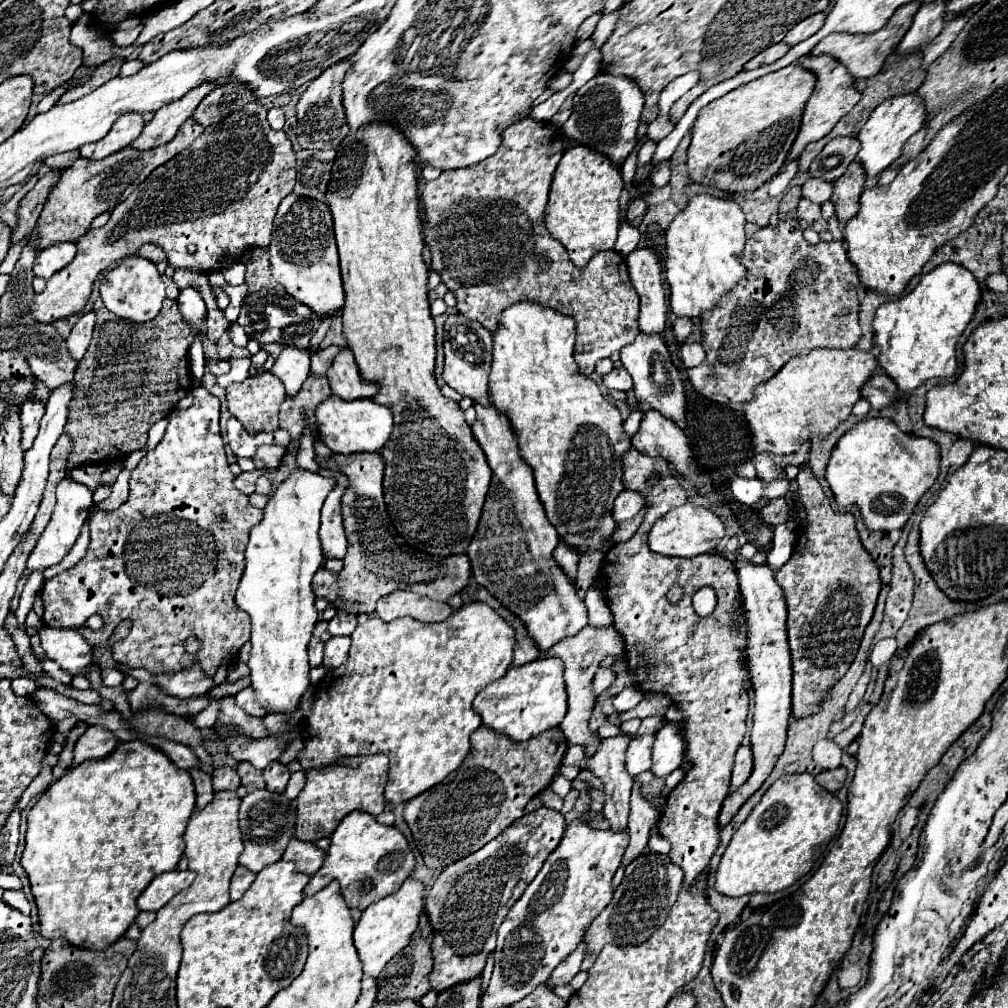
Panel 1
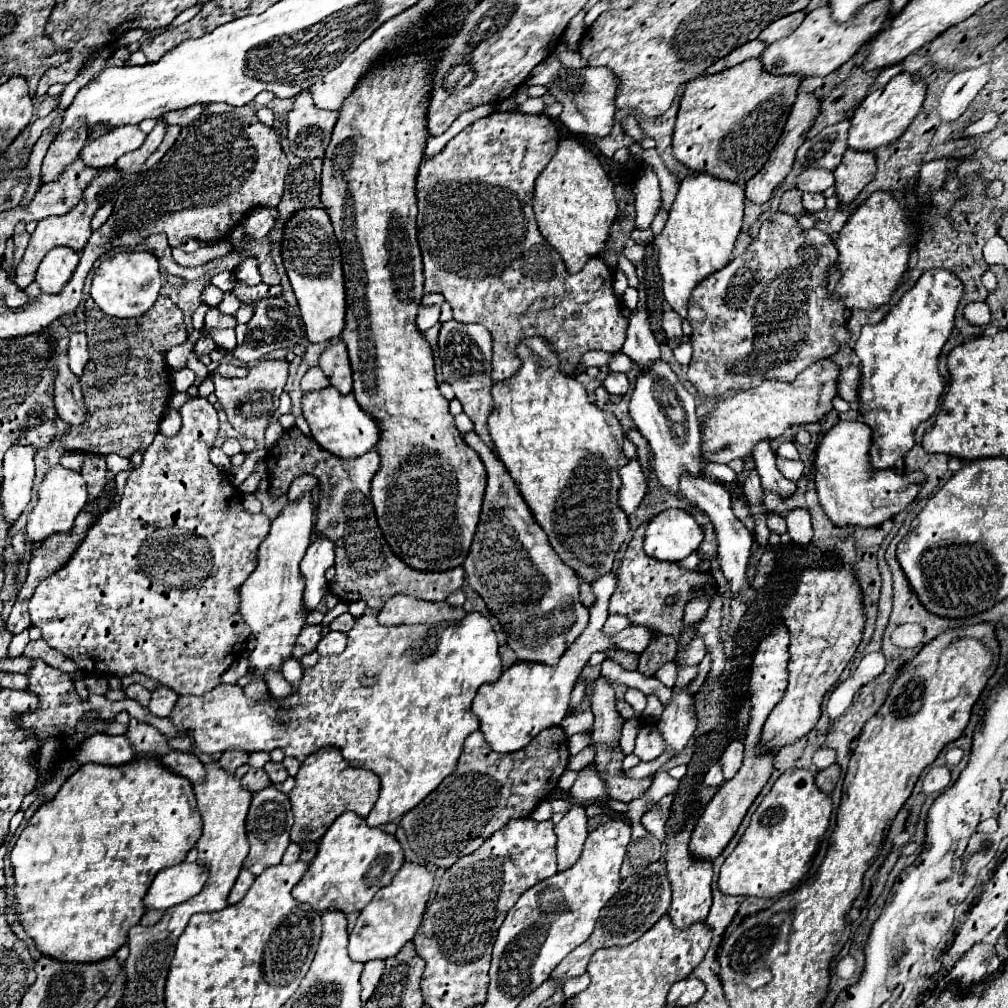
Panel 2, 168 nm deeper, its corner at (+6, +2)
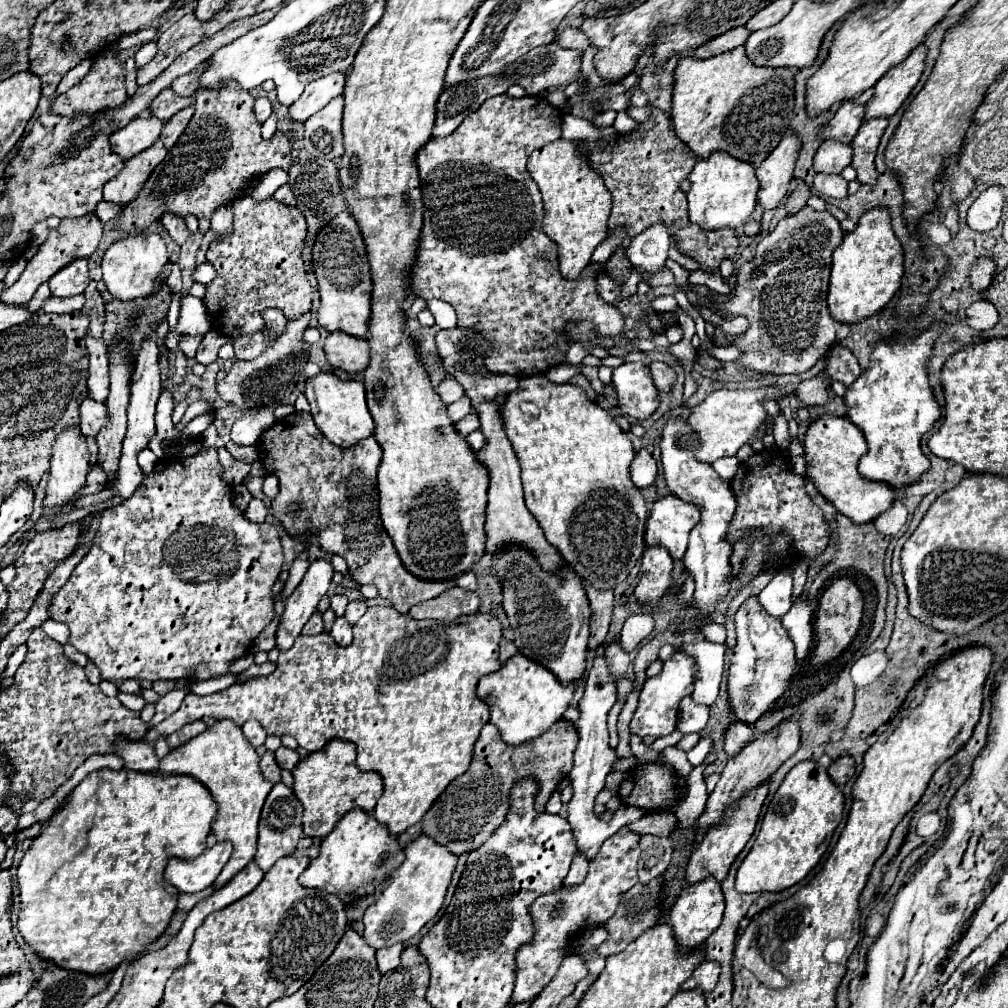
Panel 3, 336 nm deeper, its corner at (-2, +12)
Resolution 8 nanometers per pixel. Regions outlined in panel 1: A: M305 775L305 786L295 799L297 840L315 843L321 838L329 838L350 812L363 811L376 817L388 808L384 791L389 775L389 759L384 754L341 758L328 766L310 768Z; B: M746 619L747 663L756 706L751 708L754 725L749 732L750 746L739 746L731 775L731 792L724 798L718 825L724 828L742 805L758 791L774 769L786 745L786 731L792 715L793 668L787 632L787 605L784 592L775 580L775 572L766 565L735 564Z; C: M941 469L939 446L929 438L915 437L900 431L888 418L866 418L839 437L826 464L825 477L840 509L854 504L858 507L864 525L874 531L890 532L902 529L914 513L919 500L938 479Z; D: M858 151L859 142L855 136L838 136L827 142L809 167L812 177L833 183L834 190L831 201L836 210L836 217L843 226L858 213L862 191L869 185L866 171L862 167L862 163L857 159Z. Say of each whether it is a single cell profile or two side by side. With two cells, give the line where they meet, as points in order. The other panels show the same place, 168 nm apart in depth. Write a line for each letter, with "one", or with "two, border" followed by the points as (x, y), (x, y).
A: one
B: two, border (750, 746), (752, 768), (749, 776), (737, 788), (731, 791)
C: one
D: two, border (856, 159), (845, 171), (832, 182)

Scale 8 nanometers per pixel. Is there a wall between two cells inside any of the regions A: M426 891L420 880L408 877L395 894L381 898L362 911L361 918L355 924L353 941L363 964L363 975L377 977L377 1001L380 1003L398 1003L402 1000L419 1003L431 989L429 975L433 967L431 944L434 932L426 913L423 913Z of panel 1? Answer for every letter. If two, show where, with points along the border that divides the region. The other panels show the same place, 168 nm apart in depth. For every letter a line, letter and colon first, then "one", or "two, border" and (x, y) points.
A: two, border (423, 913), (419, 918), (417, 928), (411, 935), (409, 944), (377, 976)

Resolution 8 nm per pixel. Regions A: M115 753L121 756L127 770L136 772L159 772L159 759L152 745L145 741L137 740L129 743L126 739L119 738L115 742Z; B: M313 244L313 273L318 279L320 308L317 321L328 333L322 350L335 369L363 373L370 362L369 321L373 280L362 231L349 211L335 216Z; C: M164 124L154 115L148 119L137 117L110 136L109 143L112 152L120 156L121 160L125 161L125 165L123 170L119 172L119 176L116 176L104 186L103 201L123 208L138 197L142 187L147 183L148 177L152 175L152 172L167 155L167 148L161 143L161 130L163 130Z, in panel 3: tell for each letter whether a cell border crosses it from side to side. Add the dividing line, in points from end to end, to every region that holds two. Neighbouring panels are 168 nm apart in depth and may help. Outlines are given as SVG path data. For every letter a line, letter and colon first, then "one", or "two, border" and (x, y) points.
A: one
B: two, border (331, 333), (334, 329), (339, 329), (349, 335), (366, 339)
C: two, border (160, 139), (142, 151), (125, 161)

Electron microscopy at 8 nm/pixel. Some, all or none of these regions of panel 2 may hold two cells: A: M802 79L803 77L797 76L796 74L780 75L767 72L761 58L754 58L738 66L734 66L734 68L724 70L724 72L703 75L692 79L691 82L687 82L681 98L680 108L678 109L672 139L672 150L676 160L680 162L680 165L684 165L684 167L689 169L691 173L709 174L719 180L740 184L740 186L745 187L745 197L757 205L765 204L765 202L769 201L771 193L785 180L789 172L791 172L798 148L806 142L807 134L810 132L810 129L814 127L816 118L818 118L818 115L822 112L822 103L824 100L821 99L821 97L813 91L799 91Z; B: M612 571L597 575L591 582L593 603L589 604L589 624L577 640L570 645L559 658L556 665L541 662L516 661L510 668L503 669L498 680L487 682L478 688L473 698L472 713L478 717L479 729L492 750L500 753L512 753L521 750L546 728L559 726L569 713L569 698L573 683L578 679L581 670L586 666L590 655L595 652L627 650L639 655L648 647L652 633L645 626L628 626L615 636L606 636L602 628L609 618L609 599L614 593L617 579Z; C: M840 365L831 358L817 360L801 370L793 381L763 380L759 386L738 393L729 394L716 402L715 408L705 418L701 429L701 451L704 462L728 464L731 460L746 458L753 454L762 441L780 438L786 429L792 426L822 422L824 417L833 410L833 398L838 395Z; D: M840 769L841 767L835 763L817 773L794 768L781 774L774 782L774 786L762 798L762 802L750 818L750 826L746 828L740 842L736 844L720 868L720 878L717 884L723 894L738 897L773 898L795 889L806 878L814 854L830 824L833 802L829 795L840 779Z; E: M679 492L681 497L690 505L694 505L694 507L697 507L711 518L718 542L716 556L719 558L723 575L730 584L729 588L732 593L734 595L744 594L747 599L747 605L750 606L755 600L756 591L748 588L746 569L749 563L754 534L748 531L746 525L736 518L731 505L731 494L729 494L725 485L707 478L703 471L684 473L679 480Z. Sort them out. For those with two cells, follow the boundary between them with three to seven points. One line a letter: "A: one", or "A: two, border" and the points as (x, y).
A: two, border (799, 91), (790, 108), (781, 134), (769, 153), (767, 160), (745, 186)
B: one
C: one
D: two, border (815, 773), (815, 785), (828, 795)
E: one

